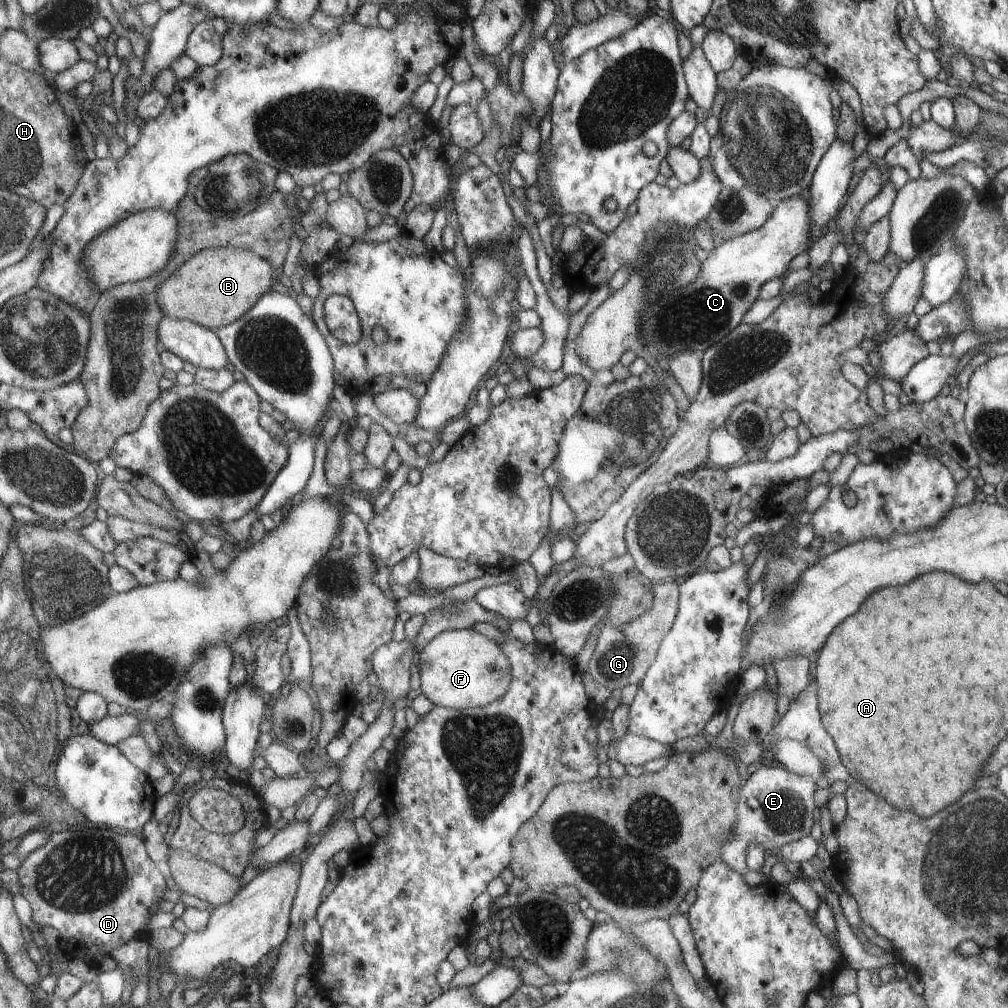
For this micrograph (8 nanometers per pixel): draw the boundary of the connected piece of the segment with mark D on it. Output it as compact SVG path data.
M85 824L80 830L67 830L66 832L55 832L49 835L45 844L37 848L23 859L21 867L16 871L20 878L21 894L31 904L34 922L40 927L49 926L56 929L60 934L59 951L65 959L79 958L91 968L96 968L105 958L110 956L111 951L124 944L127 944L131 938L143 938L149 936L147 931L147 922L149 916L155 911L159 911L157 903L162 899L163 892L167 889L167 878L163 872L157 868L156 862L153 862L147 853L147 846L140 834L119 833L115 829L106 829L103 826L92 826Z

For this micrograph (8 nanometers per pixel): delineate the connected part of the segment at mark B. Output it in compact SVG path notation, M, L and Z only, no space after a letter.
M210 247L193 254L165 282L159 284L157 302L167 318L187 320L209 329L219 330L248 314L249 310L252 310L253 306L259 302L259 298L271 291L276 280L277 276L273 266L255 252L238 247Z

